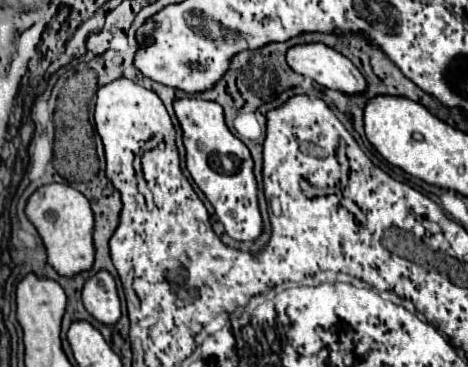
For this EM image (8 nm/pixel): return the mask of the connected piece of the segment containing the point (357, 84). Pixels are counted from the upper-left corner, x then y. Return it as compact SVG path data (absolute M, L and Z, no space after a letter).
M325 44L293 46L287 52L287 62L297 74L311 78L325 88L339 90L349 96L363 94L367 90L367 82L355 64Z

